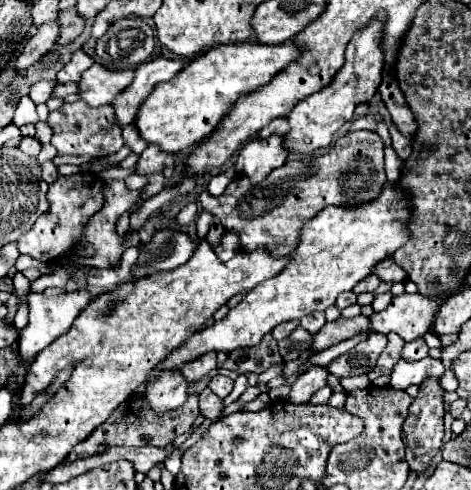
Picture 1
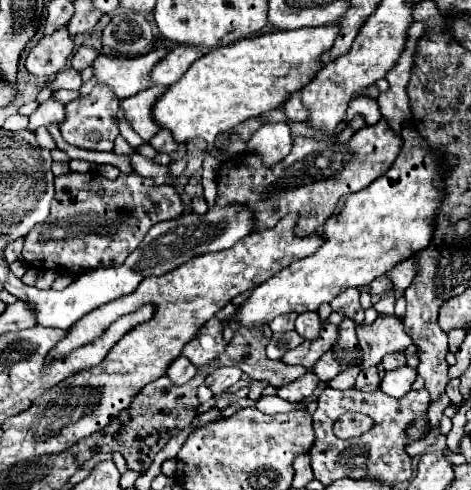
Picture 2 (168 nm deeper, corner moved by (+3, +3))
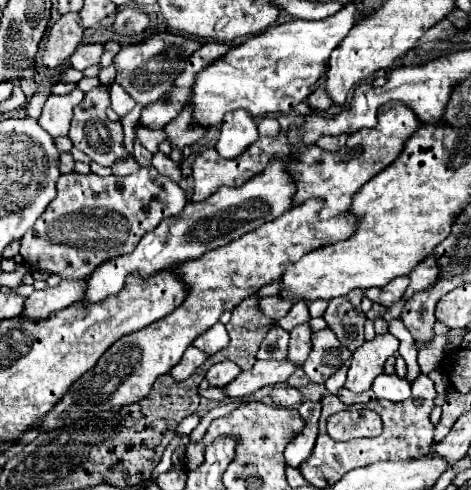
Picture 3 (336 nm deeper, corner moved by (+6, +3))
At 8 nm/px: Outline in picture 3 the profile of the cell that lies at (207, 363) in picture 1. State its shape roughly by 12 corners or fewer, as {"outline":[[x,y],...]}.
{"outline":[[222,322],[204,332],[194,346],[216,354],[228,346],[228,332]]}

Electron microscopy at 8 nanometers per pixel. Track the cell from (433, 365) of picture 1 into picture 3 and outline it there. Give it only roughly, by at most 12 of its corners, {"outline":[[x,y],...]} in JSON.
{"outline":[[382,374],[372,390],[380,400],[402,402],[410,396],[410,382]]}

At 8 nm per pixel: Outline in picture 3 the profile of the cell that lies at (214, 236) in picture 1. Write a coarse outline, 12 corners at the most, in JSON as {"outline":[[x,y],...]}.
{"outline":[[358,2],[292,20],[196,76],[190,106],[226,112],[292,112],[324,86]]}

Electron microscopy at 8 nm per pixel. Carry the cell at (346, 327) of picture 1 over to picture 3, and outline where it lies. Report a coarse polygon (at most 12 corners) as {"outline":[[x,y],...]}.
{"outline":[[256,360],[224,386],[230,400],[286,382],[296,366]]}

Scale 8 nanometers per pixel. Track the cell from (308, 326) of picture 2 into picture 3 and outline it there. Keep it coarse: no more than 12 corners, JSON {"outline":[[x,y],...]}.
{"outline":[[300,324],[290,332],[288,360],[302,366],[310,352],[312,330]]}

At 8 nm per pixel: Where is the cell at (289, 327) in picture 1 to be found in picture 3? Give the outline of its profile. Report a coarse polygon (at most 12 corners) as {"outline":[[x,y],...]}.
{"outline":[[298,300],[292,310],[278,320],[284,330],[310,320],[308,304]]}

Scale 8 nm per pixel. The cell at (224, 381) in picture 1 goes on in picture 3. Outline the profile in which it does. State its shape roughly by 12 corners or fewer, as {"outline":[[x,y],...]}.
{"outline":[[232,362],[214,364],[206,372],[210,386],[224,388],[240,374]]}

